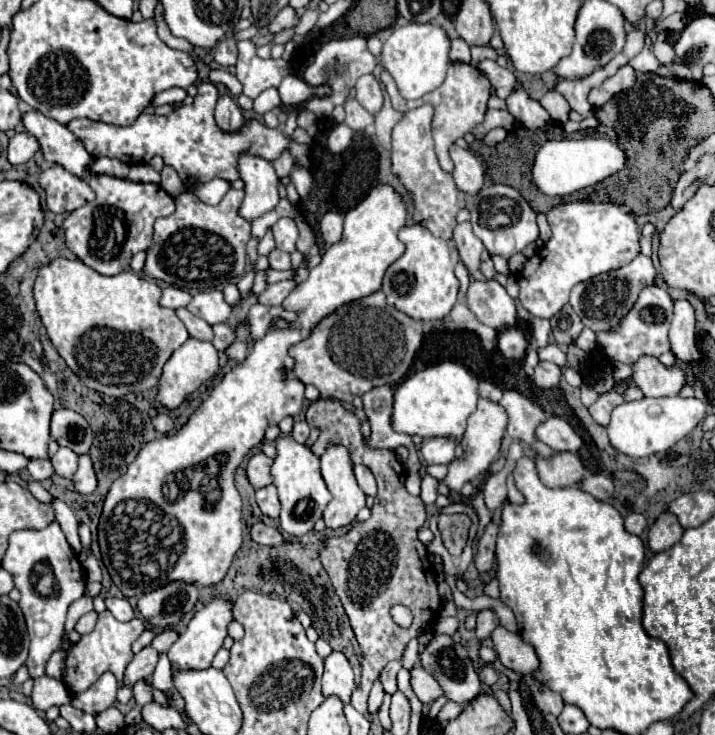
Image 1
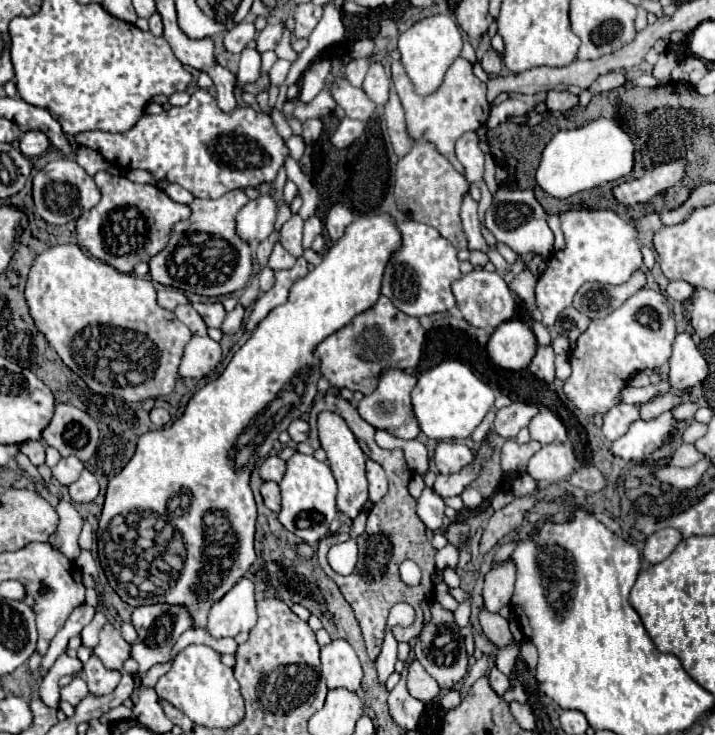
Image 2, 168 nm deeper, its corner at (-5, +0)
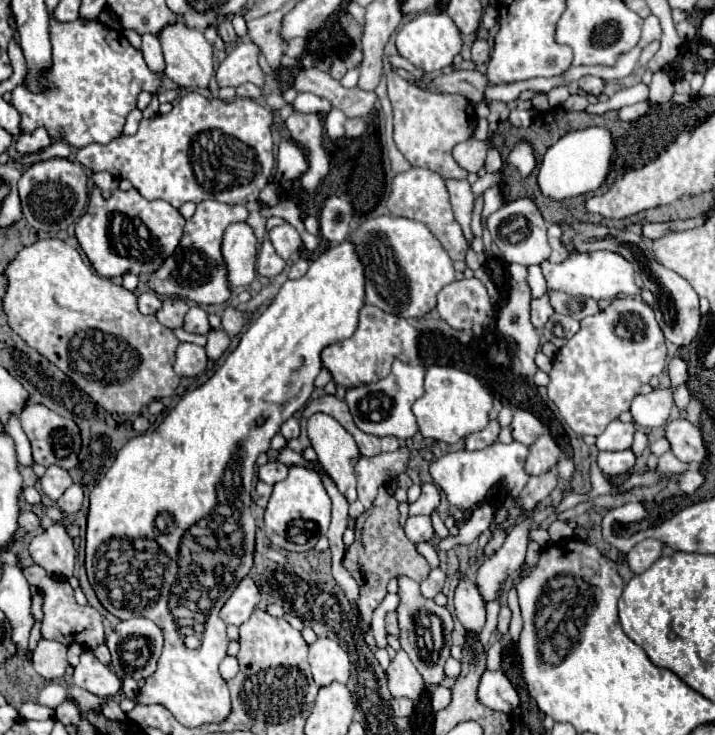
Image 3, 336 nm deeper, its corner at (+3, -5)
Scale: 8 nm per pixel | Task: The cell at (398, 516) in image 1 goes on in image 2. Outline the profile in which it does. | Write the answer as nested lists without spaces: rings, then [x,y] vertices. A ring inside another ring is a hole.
[[[329,392],[325,394],[321,400],[317,400],[311,408],[311,414],[309,414],[309,424],[311,424],[311,432],[309,432],[309,438],[305,442],[299,442],[297,444],[297,450],[301,454],[313,454],[317,448],[319,448],[319,440],[317,440],[317,414],[321,410],[331,410],[335,414],[339,414],[351,428],[351,432],[355,434],[361,450],[375,462],[379,462],[389,478],[389,492],[371,508],[369,512],[369,518],[367,518],[367,528],[365,532],[357,538],[357,544],[359,544],[359,562],[355,566],[355,570],[349,574],[349,576],[341,576],[341,574],[335,574],[333,568],[329,566],[327,562],[327,552],[333,544],[339,544],[339,542],[345,542],[349,540],[349,534],[331,534],[327,538],[323,538],[319,542],[319,564],[321,568],[325,570],[325,574],[329,578],[335,580],[335,584],[339,586],[341,594],[345,596],[345,600],[351,604],[351,608],[355,610],[355,618],[363,630],[363,638],[365,638],[365,646],[367,646],[367,654],[371,660],[377,660],[379,652],[381,652],[381,644],[383,644],[383,636],[385,636],[385,622],[387,622],[387,614],[389,610],[399,604],[399,602],[407,602],[415,608],[415,622],[407,628],[403,626],[395,626],[393,628],[393,634],[399,642],[409,642],[411,638],[419,636],[421,632],[421,626],[423,626],[423,610],[421,610],[421,602],[423,600],[429,600],[431,594],[433,594],[433,584],[431,584],[431,574],[435,572],[435,548],[431,546],[429,538],[427,538],[427,532],[425,532],[425,526],[421,524],[421,520],[417,520],[417,512],[415,512],[415,506],[417,506],[417,500],[407,492],[407,484],[411,480],[411,470],[405,462],[405,456],[403,456],[403,450],[383,450],[375,444],[375,428],[371,424],[367,424],[357,408],[347,402],[345,398],[341,398],[339,394],[335,392]],[[403,560],[413,560],[415,564],[419,564],[421,572],[423,572],[423,580],[419,586],[407,586],[401,582],[399,578],[399,564]]]

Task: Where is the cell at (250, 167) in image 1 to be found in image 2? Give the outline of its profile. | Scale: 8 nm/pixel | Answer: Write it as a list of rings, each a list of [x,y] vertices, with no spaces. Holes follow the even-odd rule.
[[[269,194],[261,196],[259,200],[251,200],[237,214],[237,236],[249,244],[263,242],[273,232],[275,216],[277,204]]]

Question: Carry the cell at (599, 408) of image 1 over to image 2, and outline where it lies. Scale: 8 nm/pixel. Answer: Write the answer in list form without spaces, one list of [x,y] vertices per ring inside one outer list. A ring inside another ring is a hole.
[[[617,404],[603,416],[603,434],[613,442],[621,438],[629,426],[639,420],[639,408],[633,404]]]

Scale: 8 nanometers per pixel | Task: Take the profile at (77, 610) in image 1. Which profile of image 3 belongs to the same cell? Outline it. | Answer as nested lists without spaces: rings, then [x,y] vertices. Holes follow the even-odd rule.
[[[45,685],[41,695],[39,695],[39,703],[53,707],[53,709],[65,699],[67,699],[67,687],[65,685]]]

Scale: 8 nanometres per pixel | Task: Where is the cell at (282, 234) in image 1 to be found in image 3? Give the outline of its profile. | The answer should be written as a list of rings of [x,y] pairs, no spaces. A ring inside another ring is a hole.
[[[289,223],[273,227],[269,231],[269,241],[273,243],[277,255],[283,257],[285,261],[291,259],[291,255],[301,247],[301,237],[299,237],[297,229],[293,225],[289,225]]]

